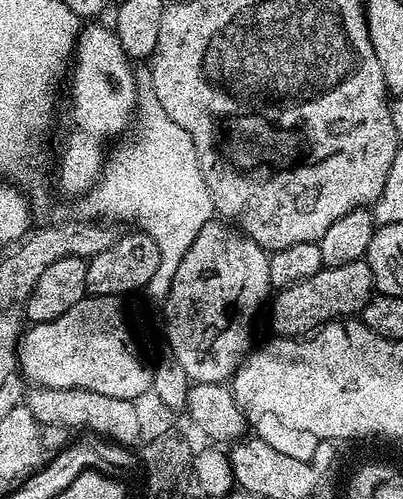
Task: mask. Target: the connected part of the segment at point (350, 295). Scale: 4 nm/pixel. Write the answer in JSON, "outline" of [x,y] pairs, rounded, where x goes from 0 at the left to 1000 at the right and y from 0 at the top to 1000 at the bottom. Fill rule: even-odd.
{"outline":[[[903,519],[836,535],[799,533],[789,547],[692,577],[685,593],[672,593],[672,669],[685,675],[754,675],[829,639],[881,633],[926,589],[923,573],[923,541]]]}

